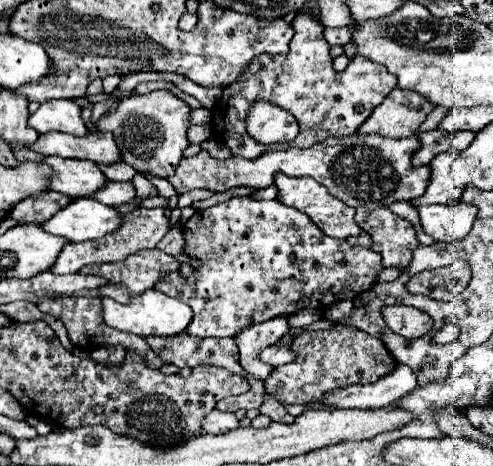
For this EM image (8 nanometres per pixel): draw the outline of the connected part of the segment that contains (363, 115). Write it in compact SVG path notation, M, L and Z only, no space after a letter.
M298 12L292 28L294 40L290 42L290 52L278 56L256 56L242 76L222 90L222 98L218 102L220 110L212 112L212 132L232 150L234 156L258 158L262 152L272 150L270 146L250 138L246 132L246 112L258 100L266 100L288 110L300 126L298 136L290 144L298 148L310 148L330 136L354 134L372 114L372 110L382 104L382 100L396 88L394 74L362 56L350 60L344 72L336 72L332 68L328 44L322 34L324 26L310 12Z

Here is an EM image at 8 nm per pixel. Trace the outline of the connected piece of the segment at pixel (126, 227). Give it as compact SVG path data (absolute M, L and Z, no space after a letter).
M136 208L128 214L124 214L122 226L116 232L110 232L94 242L68 242L64 244L62 252L58 254L56 262L52 264L50 272L52 274L74 274L78 272L82 266L88 264L102 264L102 262L120 262L126 256L142 250L142 248L156 248L156 244L162 240L160 234L164 236L170 230L169 219L165 216L164 208Z

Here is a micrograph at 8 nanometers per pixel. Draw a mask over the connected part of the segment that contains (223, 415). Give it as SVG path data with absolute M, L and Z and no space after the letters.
M212 410L204 416L202 420L202 432L208 434L222 434L222 432L230 432L234 428L238 428L238 418L234 412L220 412L220 410Z

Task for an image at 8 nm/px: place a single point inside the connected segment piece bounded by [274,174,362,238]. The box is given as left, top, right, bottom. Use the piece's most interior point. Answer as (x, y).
(334, 218)

